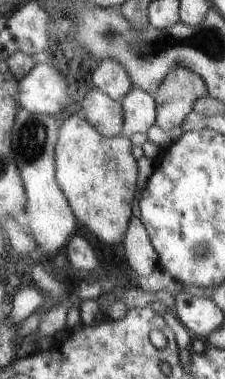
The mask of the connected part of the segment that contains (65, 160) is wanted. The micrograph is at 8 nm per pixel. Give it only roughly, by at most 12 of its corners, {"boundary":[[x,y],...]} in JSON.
{"boundary":[[70,113],[57,176],[76,217],[125,243],[138,187],[132,139]]}

